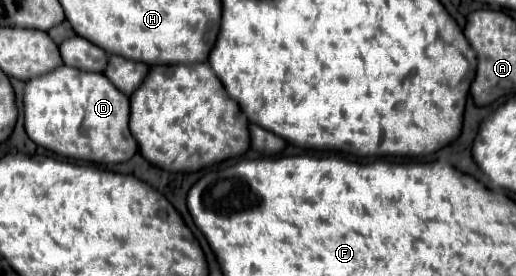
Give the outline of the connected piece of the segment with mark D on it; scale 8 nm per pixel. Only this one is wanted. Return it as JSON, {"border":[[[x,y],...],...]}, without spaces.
{"border":[[[61,65],[29,79],[23,87],[23,125],[31,141],[69,159],[121,163],[137,151],[129,133],[129,99],[103,73]]]}

